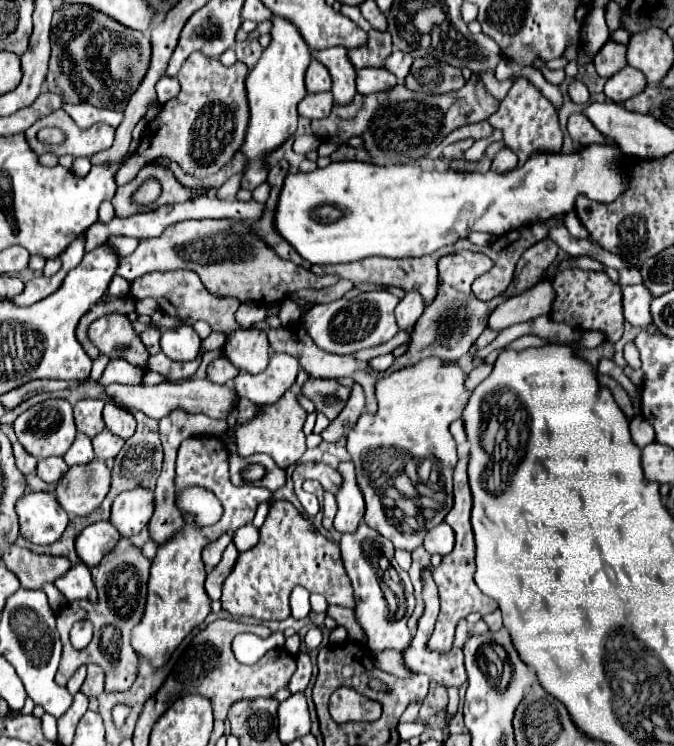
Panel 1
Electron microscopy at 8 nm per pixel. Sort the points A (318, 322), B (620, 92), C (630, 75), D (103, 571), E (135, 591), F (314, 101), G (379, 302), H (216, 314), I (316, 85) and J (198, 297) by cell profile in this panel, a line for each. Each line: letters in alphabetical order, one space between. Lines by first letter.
A G
B C
D E
F
H J
I

